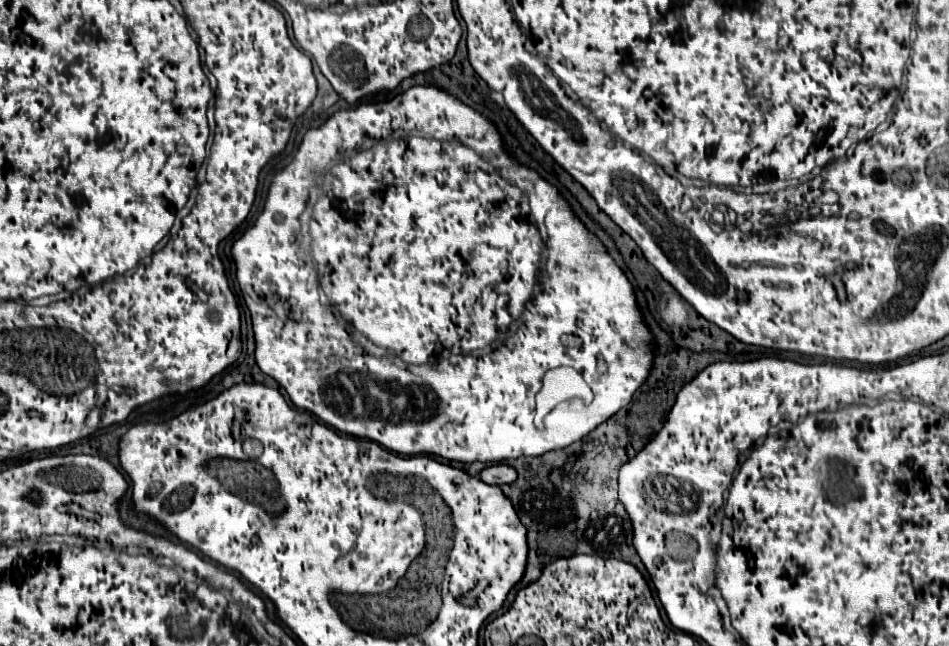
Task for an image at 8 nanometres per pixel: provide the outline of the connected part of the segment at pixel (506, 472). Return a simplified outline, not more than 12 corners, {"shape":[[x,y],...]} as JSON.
{"shape":[[508,464],[484,468],[478,476],[486,484],[510,484],[518,474]]}

